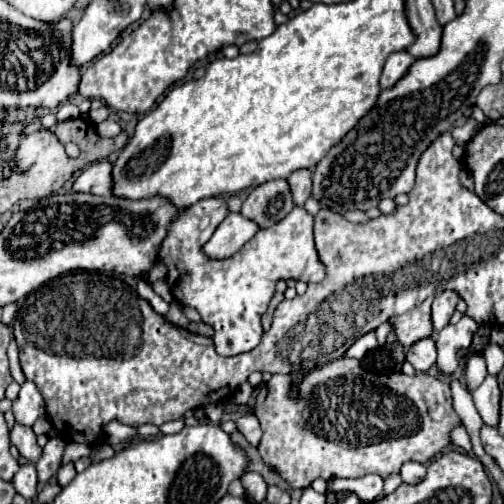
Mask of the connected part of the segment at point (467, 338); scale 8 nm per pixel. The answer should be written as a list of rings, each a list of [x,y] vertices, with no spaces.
[[[462,317],[456,325],[446,325],[440,333],[434,335],[436,345],[438,345],[438,369],[444,375],[454,375],[460,367],[460,361],[466,357],[470,345],[472,345],[472,337],[478,331],[478,325],[474,319],[470,317]]]

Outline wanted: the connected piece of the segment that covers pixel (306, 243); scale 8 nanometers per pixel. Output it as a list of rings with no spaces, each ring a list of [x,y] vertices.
[[[208,197],[208,199],[200,199],[196,205],[184,209],[182,213],[178,213],[178,217],[170,223],[168,227],[168,235],[162,241],[160,249],[158,249],[158,261],[166,265],[168,275],[166,275],[166,283],[174,295],[174,299],[180,305],[192,307],[202,315],[202,321],[208,323],[214,329],[214,347],[218,355],[224,357],[232,357],[232,355],[240,355],[246,351],[252,351],[254,347],[258,347],[264,329],[262,329],[262,315],[268,309],[270,299],[274,297],[276,291],[276,283],[282,281],[304,281],[304,283],[320,283],[326,277],[326,269],[324,263],[320,261],[318,253],[316,253],[316,245],[314,245],[314,235],[312,235],[312,223],[314,217],[306,213],[304,207],[294,207],[282,221],[278,221],[276,225],[268,227],[268,229],[260,229],[236,255],[232,255],[230,259],[212,259],[208,257],[202,247],[208,243],[208,237],[212,237],[212,233],[216,231],[216,227],[224,221],[224,217],[228,217],[228,203],[222,197]]]

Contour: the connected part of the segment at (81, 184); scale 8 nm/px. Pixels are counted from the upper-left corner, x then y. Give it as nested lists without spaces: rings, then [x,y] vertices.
[[[96,161],[96,163],[92,163],[80,171],[72,189],[106,197],[106,195],[110,195],[110,187],[112,187],[112,175],[110,173],[112,173],[110,161]]]

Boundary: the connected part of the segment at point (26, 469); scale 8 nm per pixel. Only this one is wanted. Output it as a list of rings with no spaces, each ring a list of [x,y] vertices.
[[[24,465],[24,467],[20,467],[20,471],[14,475],[12,483],[14,483],[14,489],[16,489],[24,499],[28,499],[28,501],[36,499],[38,479],[36,479],[36,469],[34,469],[34,465]]]

